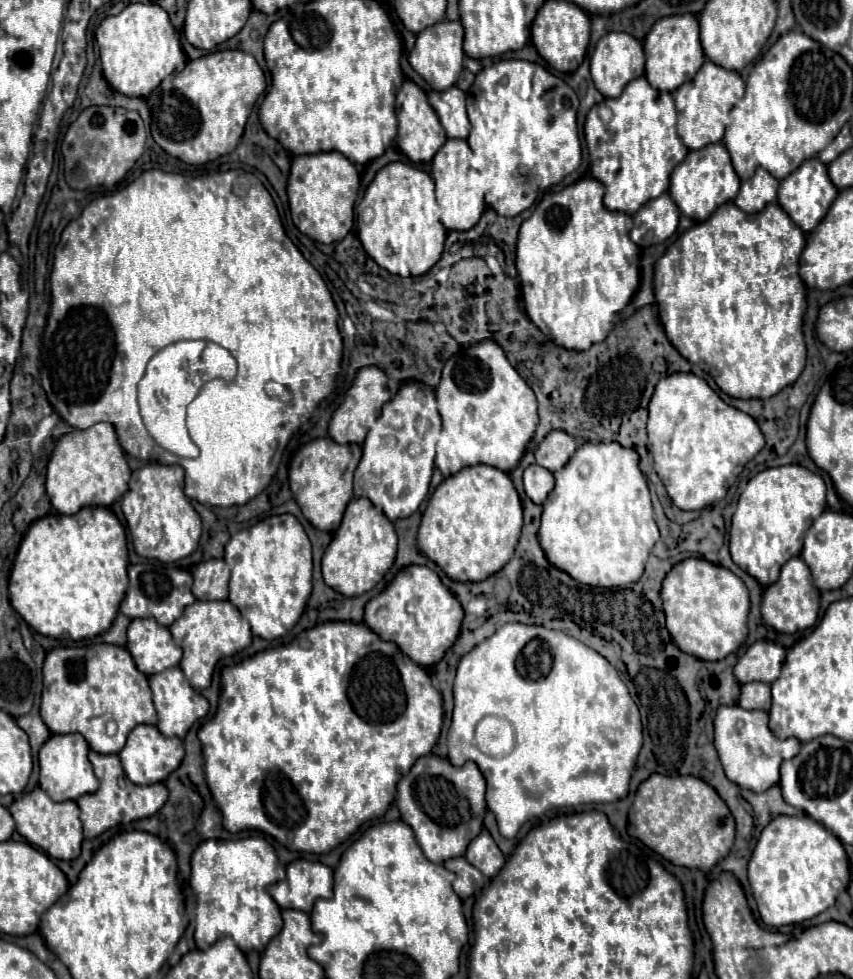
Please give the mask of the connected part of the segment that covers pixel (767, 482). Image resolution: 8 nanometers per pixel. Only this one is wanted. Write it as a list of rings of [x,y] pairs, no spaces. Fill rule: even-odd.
[[[799,464],[779,466],[779,468],[767,468],[759,472],[755,478],[751,478],[745,486],[745,490],[739,496],[733,524],[729,532],[729,544],[731,544],[731,558],[733,562],[745,570],[749,576],[753,576],[761,586],[769,586],[779,578],[779,568],[793,556],[801,554],[803,538],[807,534],[807,528],[819,518],[819,514],[827,508],[825,502],[825,482],[821,476],[809,472],[807,468]]]

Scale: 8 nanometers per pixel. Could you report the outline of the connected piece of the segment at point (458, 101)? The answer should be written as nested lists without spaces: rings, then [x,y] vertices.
[[[457,86],[447,92],[429,92],[429,104],[437,112],[449,138],[465,140],[469,136],[471,124],[465,112],[465,94]]]

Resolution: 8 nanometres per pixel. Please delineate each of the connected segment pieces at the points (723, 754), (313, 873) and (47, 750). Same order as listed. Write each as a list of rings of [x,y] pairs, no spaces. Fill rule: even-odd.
[[[721,706],[715,716],[715,748],[723,770],[731,782],[753,792],[765,792],[779,782],[779,766],[785,758],[799,752],[801,742],[795,738],[779,740],[767,726],[767,712],[743,710],[739,706]]]
[[[295,860],[286,867],[286,877],[269,887],[279,908],[301,910],[309,914],[317,898],[333,896],[333,870],[321,862]]]
[[[53,734],[39,752],[39,786],[55,802],[79,800],[85,794],[93,794],[99,788],[99,782],[93,774],[91,762],[87,758],[89,744],[81,734]]]

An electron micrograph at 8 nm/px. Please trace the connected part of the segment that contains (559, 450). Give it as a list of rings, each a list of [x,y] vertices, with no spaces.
[[[555,430],[549,432],[547,438],[539,444],[539,448],[535,450],[535,460],[549,472],[557,472],[571,460],[575,450],[577,450],[575,438],[571,438],[567,432]]]

